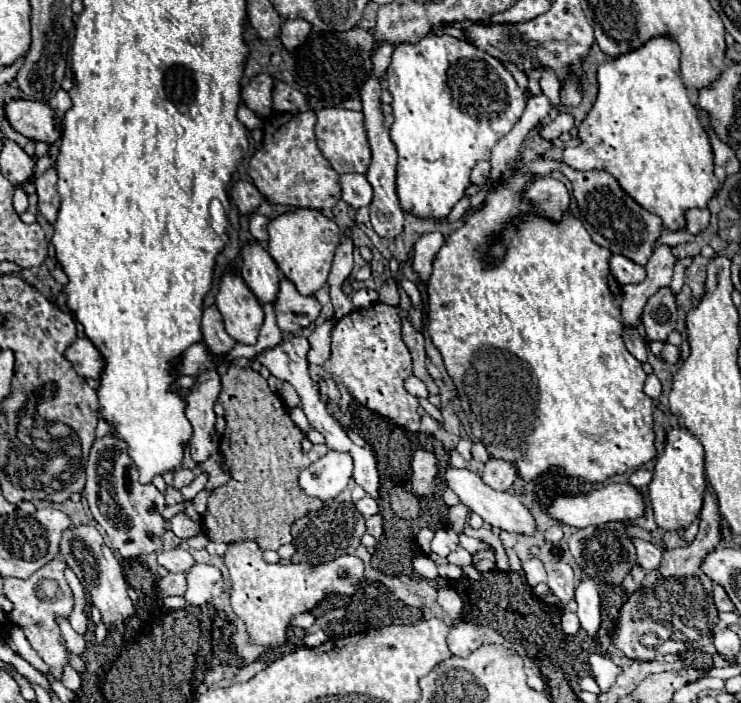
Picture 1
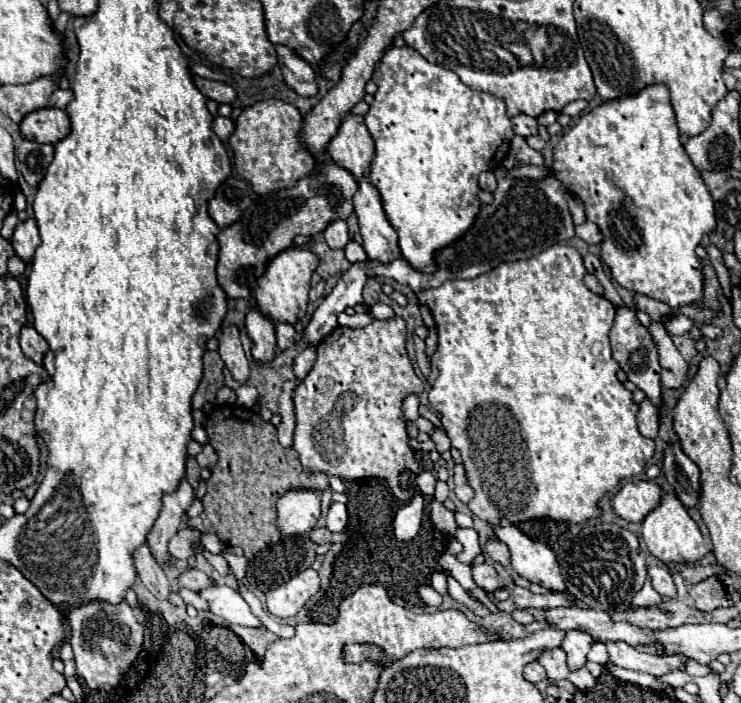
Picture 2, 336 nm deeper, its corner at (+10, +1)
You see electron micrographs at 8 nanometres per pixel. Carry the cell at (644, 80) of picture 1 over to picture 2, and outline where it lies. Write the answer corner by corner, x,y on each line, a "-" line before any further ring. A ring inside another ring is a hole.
650,84
646,86
644,90
640,90
638,94
634,96
628,96
628,98
616,98
616,100
606,100
606,102
600,102
598,106
594,106
588,114
584,114
568,132
562,134
560,142
556,144
554,148
554,164
552,164
552,174
572,192
576,194
584,206
586,206
586,216
588,220
596,222
604,234
604,242
602,242
602,262
610,268
610,274
612,278
624,286
626,290
632,290
632,292
638,292
638,294
644,294
648,298
654,298
654,300
662,300
666,304
670,304
672,308
678,308
678,306
686,306
686,304
692,304
696,300
702,298
702,266
700,266
700,260
698,256
694,254
694,248
702,242
702,238
706,234
710,234
714,228
716,228
716,216
714,216
714,202
712,202
712,196
700,176
700,172
696,170
696,166
688,160
688,154
684,152
684,146
680,142
680,130
676,126
676,116
674,116
674,110
672,110
672,104
670,104
670,90
664,86
664,84

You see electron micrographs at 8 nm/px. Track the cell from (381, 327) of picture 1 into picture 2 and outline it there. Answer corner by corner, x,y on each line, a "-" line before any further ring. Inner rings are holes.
394,316
388,320
374,320
364,328
338,326
328,334
316,350
316,362
308,376
300,380
294,388
294,412
296,412
296,432
294,448
308,472
326,472
340,476
342,480
356,478
384,478
390,484
392,494
408,502
414,490
400,488
400,474
404,470
418,472
418,462
412,448
408,446
406,418
402,414
402,400
408,394
420,394
424,384
416,376
412,362
406,352
406,324
402,318

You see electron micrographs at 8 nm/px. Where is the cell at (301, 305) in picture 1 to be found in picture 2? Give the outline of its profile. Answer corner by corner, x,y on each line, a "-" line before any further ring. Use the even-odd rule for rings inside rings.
276,322
274,328
276,328
276,338
278,338
278,348
280,350
292,348
294,342
296,342
296,330
294,330
294,326
286,324
286,322

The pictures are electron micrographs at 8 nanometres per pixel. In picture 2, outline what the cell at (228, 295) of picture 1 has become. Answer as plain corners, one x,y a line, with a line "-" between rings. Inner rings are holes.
224,326
220,336
218,336
218,342
220,342
218,352
220,352
224,364
232,372
234,380
244,384
248,374
250,374
250,366
248,366
248,360
244,356
244,350
242,350
238,326

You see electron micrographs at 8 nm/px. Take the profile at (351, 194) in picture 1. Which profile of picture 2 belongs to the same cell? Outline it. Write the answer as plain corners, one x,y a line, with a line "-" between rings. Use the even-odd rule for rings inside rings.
332,220
324,230
324,238
330,248
344,248
350,240
346,220

